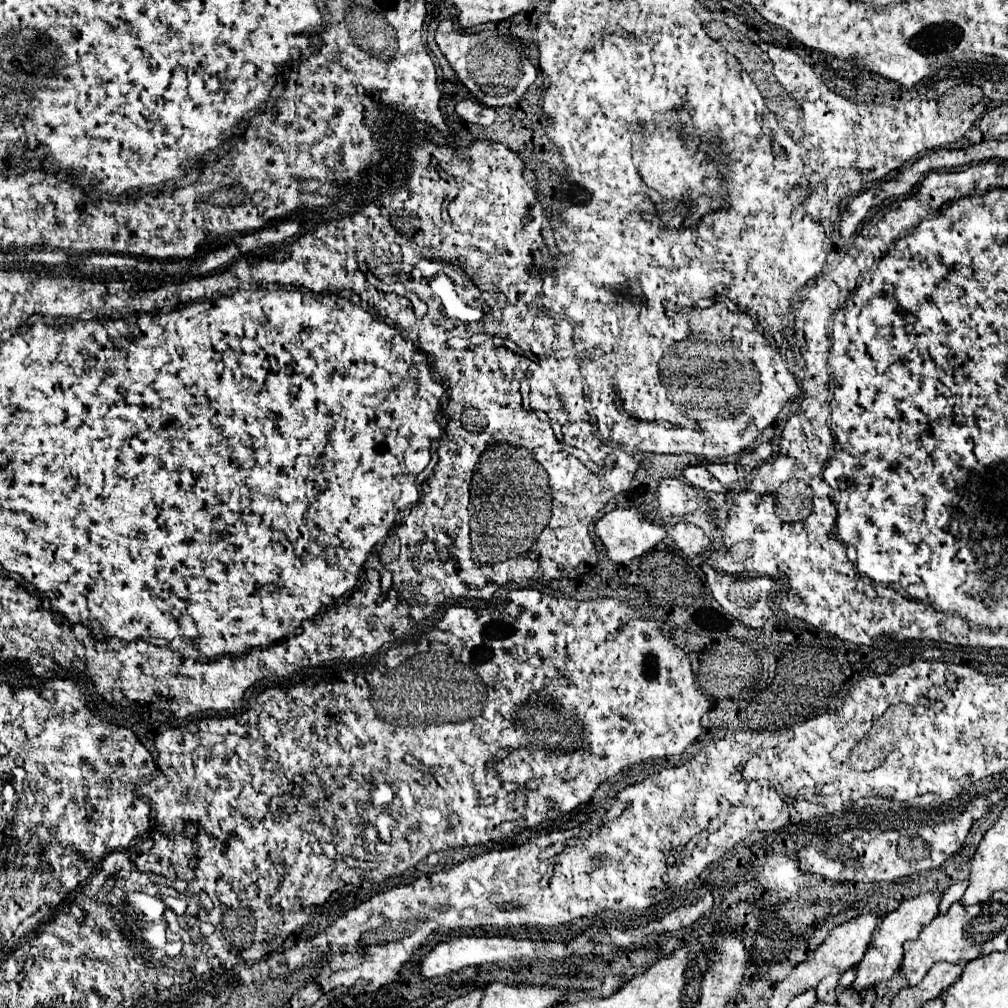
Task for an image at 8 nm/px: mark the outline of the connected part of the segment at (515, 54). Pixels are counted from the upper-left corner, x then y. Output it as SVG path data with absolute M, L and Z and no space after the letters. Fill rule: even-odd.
M446 18L440 22L436 30L436 44L450 62L450 66L454 68L458 80L472 92L472 96L480 104L488 108L500 108L518 102L520 96L526 92L526 88L536 80L534 64L512 44L512 38L508 38L508 42L502 44L496 32L484 30L476 34L462 34L460 30L454 28L454 22Z

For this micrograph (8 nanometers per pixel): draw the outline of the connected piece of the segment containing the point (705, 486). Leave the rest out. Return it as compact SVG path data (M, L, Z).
M686 466L682 474L690 486L696 486L700 490L710 490L710 492L724 492L724 486L714 476L710 476L704 466Z

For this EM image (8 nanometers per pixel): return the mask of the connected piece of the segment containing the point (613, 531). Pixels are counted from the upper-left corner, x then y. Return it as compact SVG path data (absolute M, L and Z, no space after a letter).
M628 508L628 510L612 510L606 516L602 516L596 524L594 524L594 532L598 534L608 560L612 560L614 564L628 564L632 558L642 556L646 550L650 550L652 546L656 546L658 542L664 540L666 530L654 522L650 522L646 518L646 514L638 508Z

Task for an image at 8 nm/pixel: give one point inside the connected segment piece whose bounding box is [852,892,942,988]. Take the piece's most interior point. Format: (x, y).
(881, 962)

